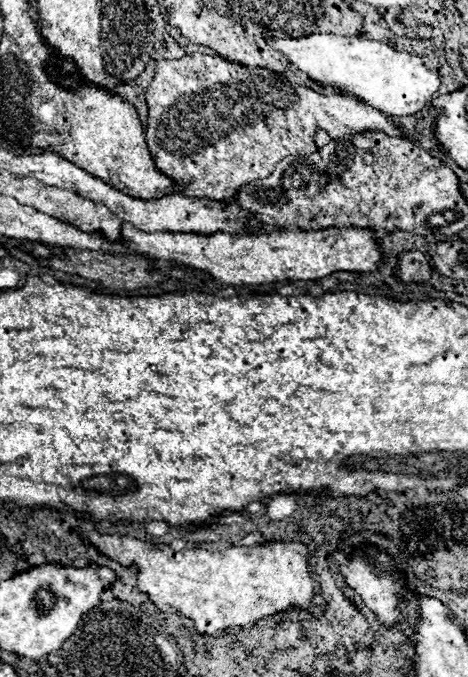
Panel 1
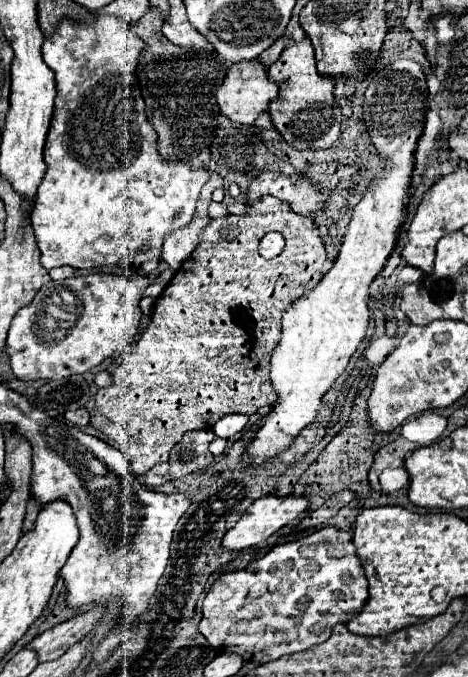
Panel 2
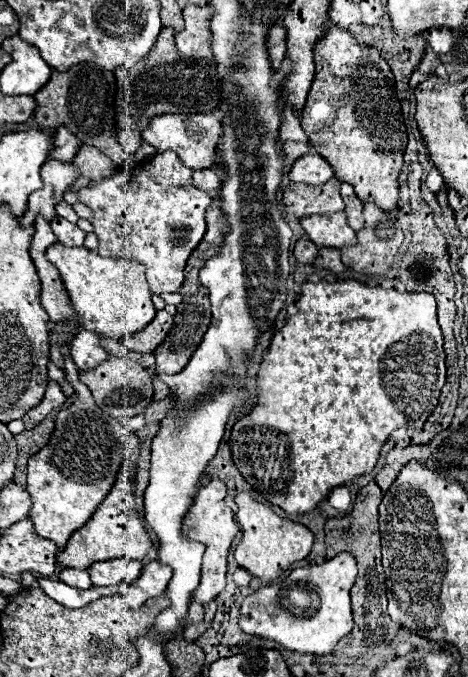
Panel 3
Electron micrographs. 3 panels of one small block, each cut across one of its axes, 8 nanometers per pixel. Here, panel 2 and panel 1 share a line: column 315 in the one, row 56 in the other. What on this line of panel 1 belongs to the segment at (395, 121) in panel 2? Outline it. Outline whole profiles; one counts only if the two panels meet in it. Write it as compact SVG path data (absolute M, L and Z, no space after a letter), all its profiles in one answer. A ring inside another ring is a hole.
M312 34L306 38L268 38L270 44L288 56L288 60L302 72L306 72L316 84L330 88L332 84L348 90L350 96L358 96L370 106L390 116L414 116L432 102L440 88L440 76L428 70L420 56L400 52L384 42L374 42L364 36L334 36Z

